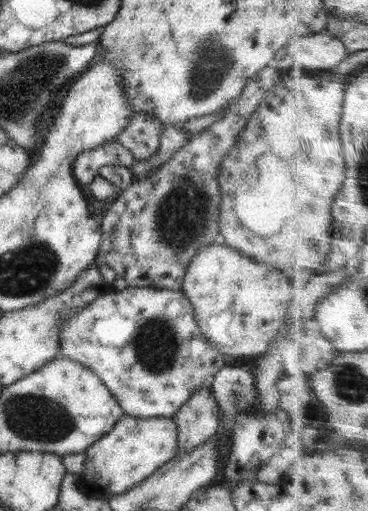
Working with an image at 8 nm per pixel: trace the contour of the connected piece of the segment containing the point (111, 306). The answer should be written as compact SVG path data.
M129 286L102 293L81 311L65 318L60 332L60 356L83 364L109 388L128 416L171 418L202 385L224 366L223 355L213 352L199 329L194 309L180 291Z

